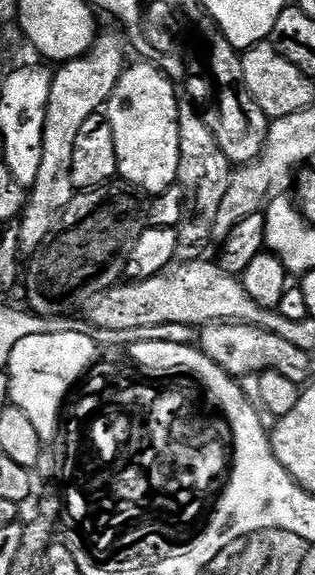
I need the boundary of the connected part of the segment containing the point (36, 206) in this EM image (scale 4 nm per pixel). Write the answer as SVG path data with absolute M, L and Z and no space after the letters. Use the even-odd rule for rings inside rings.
M109 31L106 35L105 32L98 34L86 55L60 64L53 71L51 97L47 101L47 117L43 125L43 161L39 161L39 177L35 177L35 185L28 188L25 205L19 216L19 241L21 250L26 256L31 257L41 248L41 243L55 229L59 217L63 217L67 205L71 205L75 194L71 181L71 160L75 154L75 140L79 137L79 129L83 129L83 121L87 121L87 117L98 114L108 104L117 84L117 78L121 76L126 66L125 43L115 32Z

